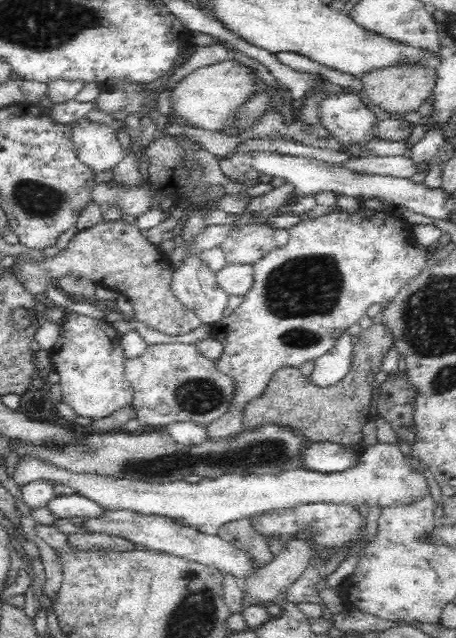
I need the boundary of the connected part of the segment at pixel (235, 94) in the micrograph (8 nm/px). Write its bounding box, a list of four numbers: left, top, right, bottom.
[171,57,259,132]

